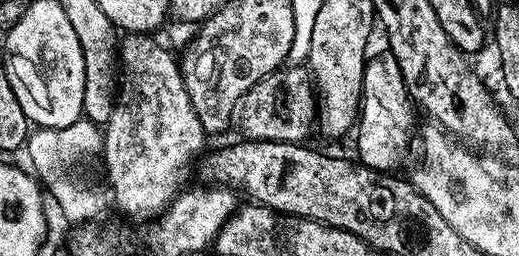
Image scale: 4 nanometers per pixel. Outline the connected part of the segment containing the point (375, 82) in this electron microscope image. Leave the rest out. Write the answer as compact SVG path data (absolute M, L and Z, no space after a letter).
M382 53L382 55L377 55L368 60L365 64L365 81L361 88L361 106L359 108L359 122L355 127L355 136L357 135L357 155L356 158L360 160L360 162L364 163L365 166L370 167L371 169L375 169L376 171L384 171L386 173L392 172L393 167L397 167L401 162L405 159L405 154L409 151L409 142L412 139L415 139L415 131L413 135L413 111L415 112L415 104L412 99L409 98L409 90L407 89L407 85L403 81L403 77L401 76L401 70L399 69L399 61L395 61L395 57L388 53Z

